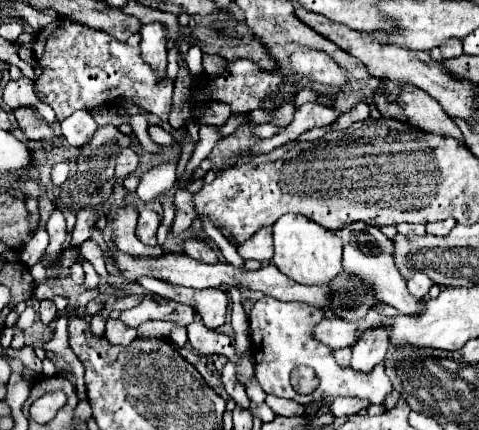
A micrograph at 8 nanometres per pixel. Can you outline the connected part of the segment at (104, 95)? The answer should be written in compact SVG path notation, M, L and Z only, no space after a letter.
M58 18L36 34L32 50L42 68L34 86L42 94L40 102L54 108L58 122L76 110L90 110L120 96L132 98L138 106L156 114L160 120L168 120L174 84L166 78L154 80L152 68L148 68L140 58L140 34L120 42L106 32L88 28L76 20Z

